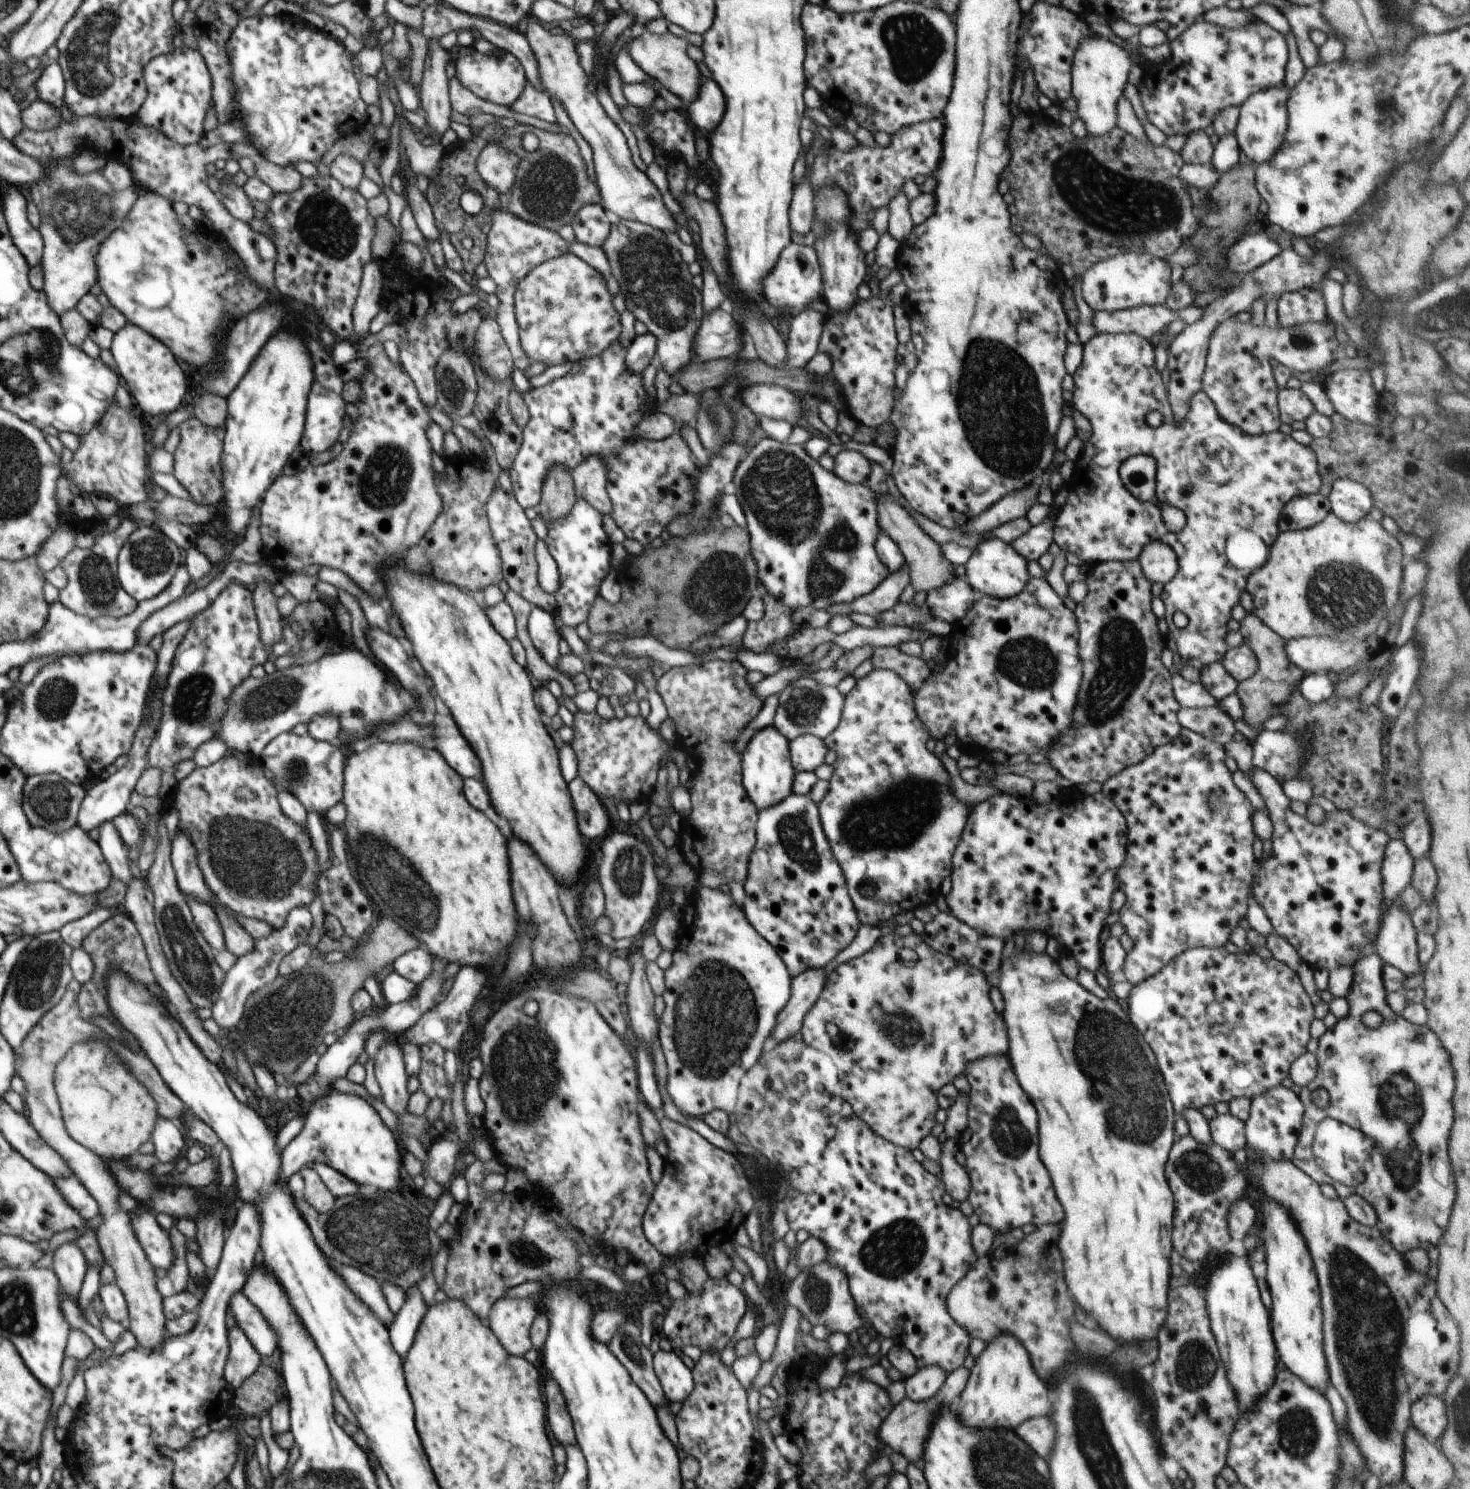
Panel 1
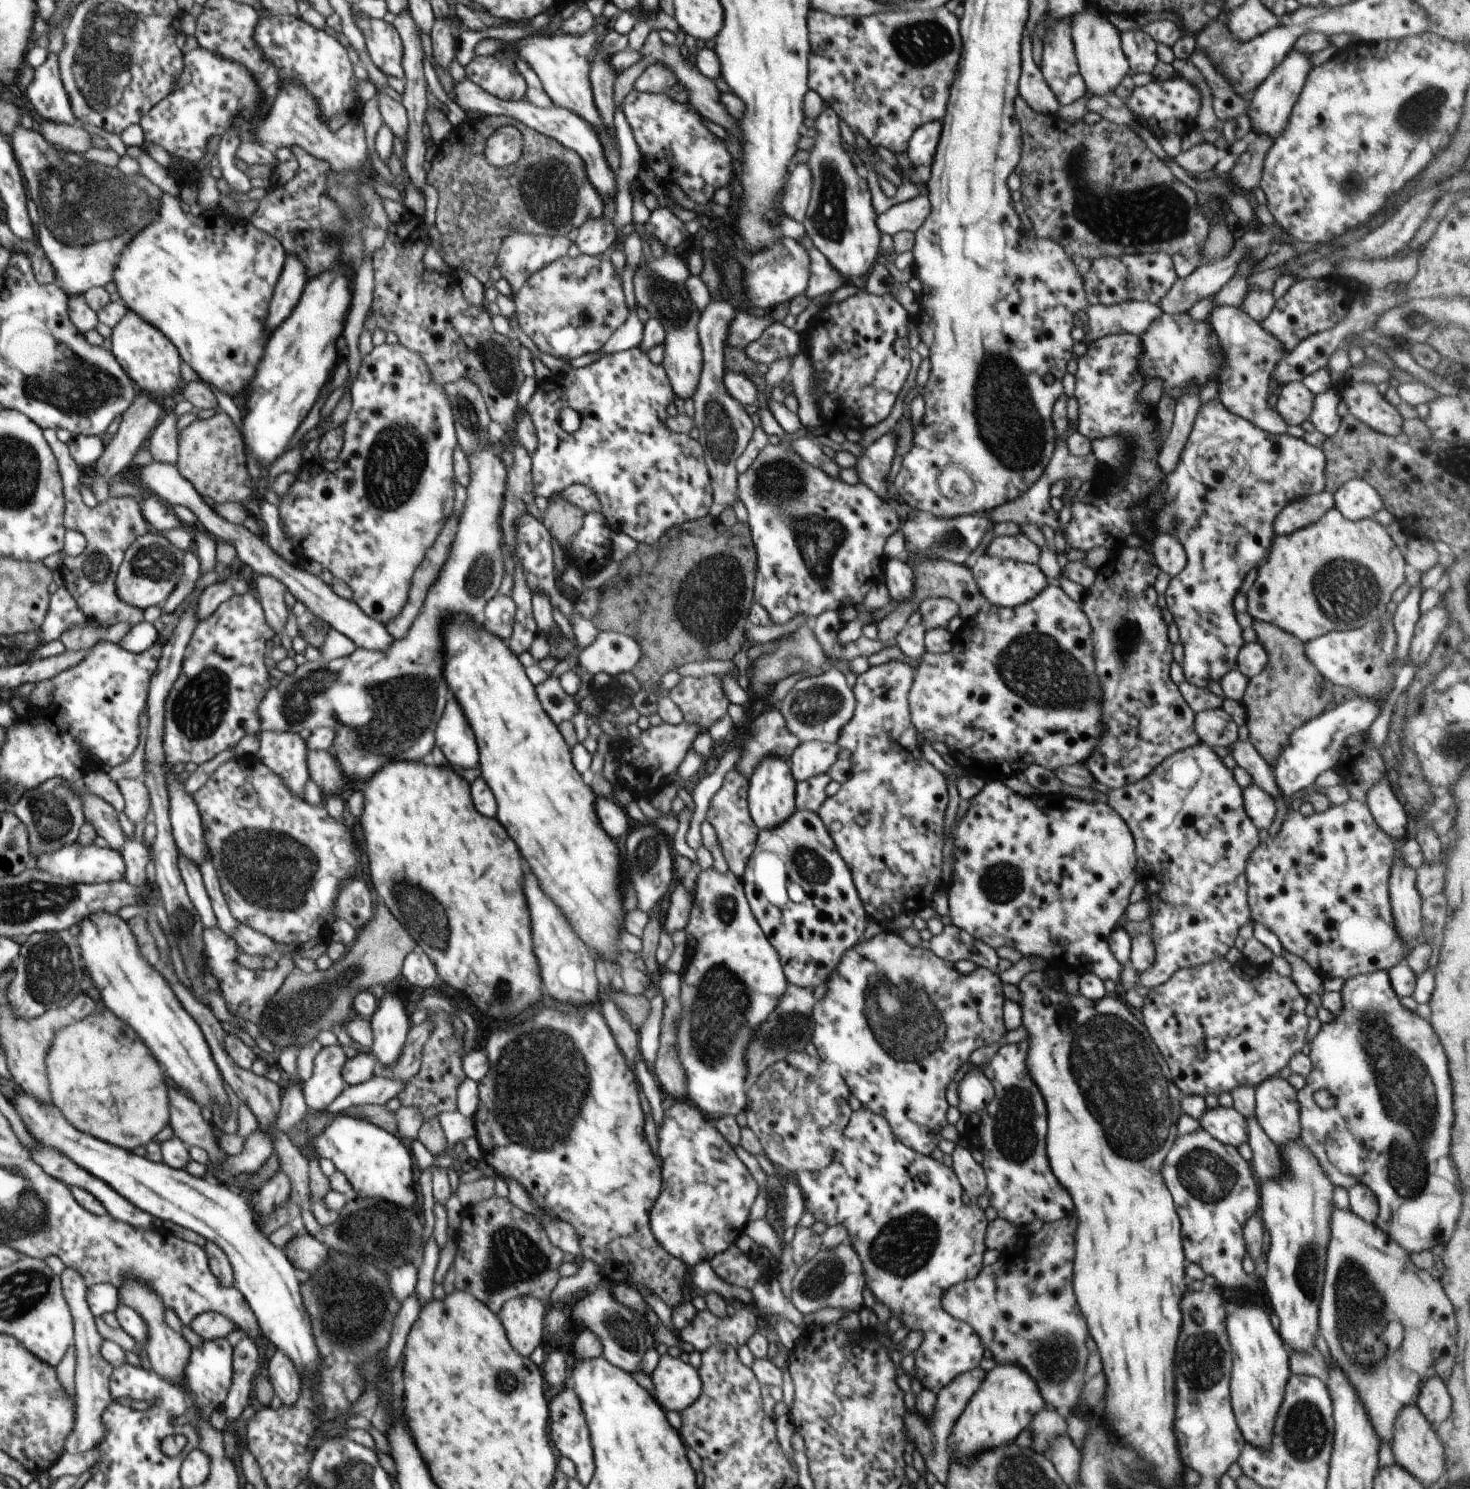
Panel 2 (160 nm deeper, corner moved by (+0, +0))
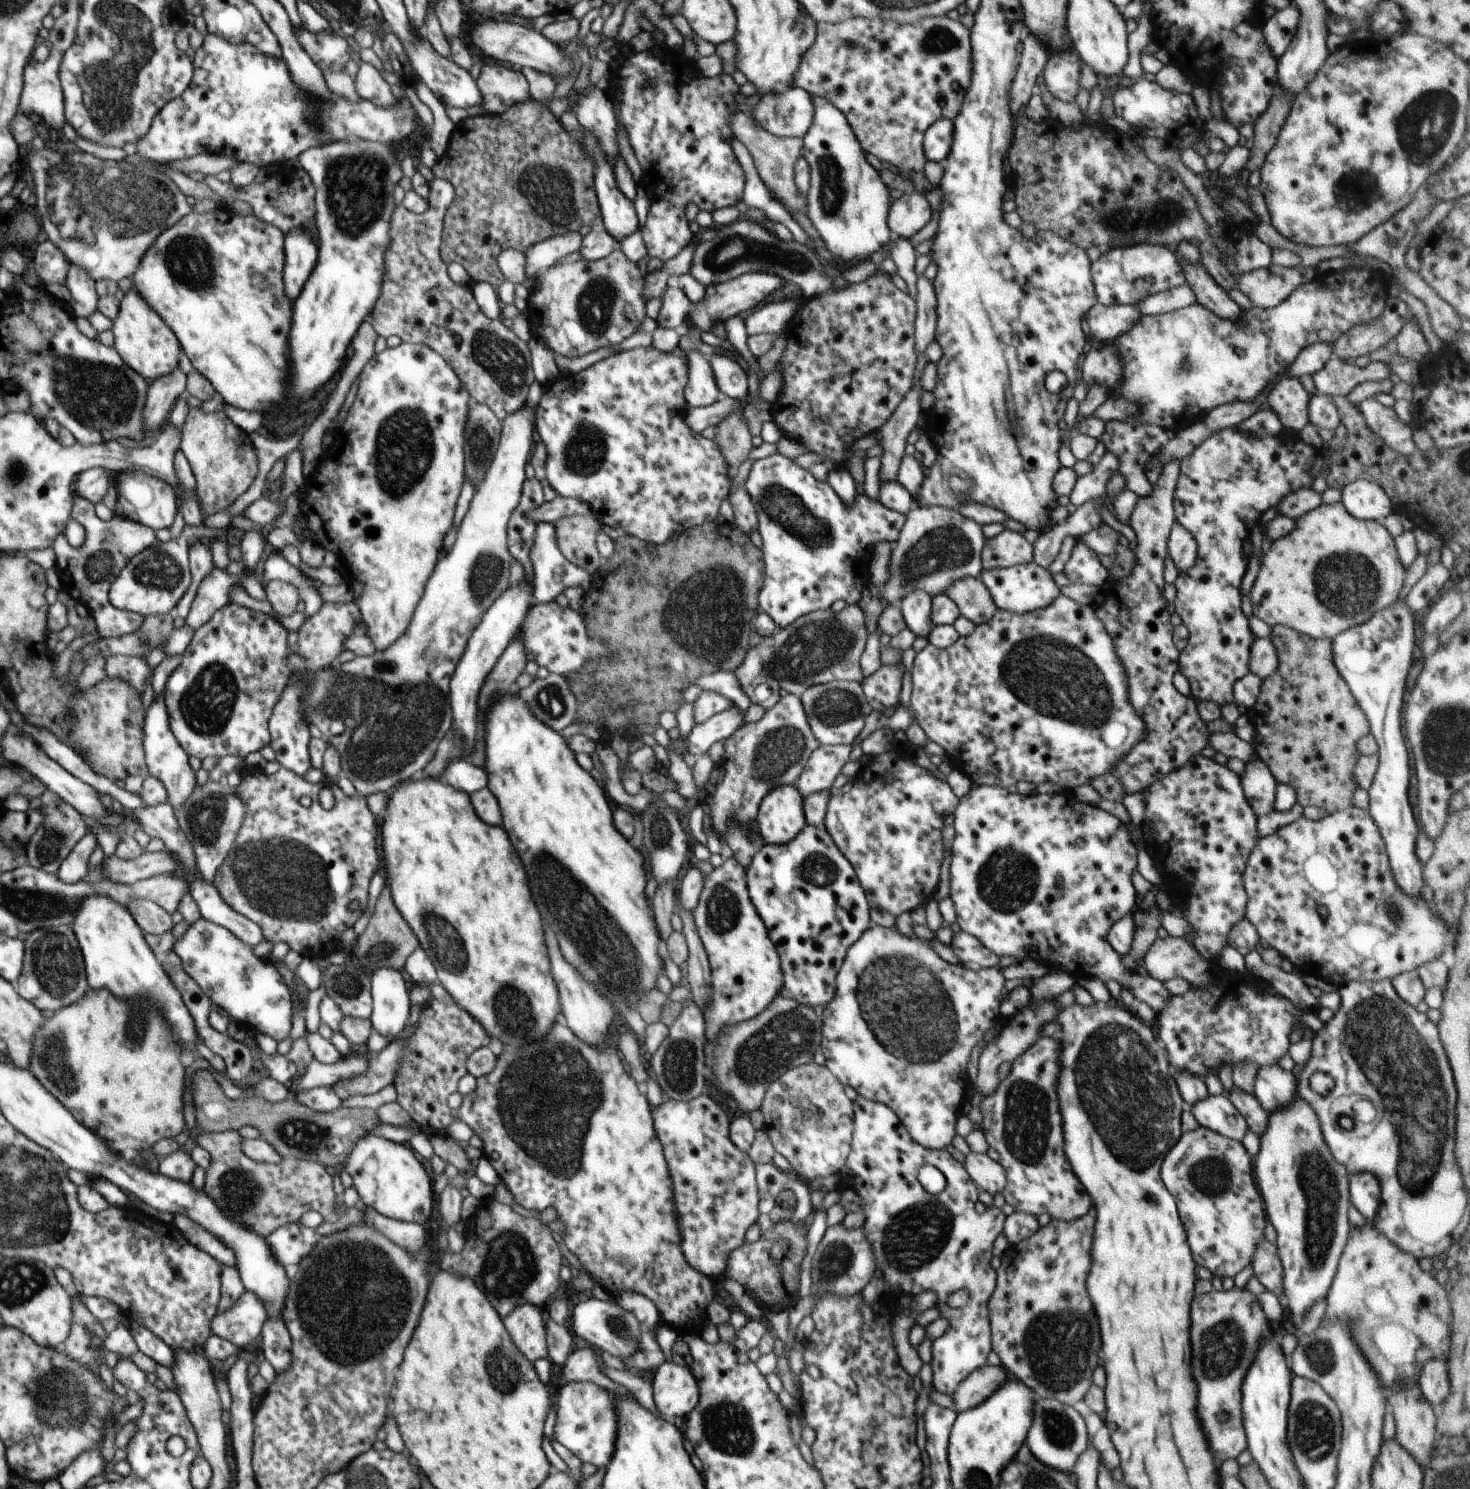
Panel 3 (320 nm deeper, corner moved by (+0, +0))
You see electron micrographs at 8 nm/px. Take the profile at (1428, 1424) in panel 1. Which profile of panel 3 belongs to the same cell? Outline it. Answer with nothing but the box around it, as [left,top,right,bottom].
[1418,1360,1450,1405]

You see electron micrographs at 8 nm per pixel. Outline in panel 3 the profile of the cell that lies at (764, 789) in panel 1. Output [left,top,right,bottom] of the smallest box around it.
[757,785,807,845]

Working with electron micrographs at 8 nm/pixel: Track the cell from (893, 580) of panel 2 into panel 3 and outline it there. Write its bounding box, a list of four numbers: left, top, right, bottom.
[898,590,933,640]

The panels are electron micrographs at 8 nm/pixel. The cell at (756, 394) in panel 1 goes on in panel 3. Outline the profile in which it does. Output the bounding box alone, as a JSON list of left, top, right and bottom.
[708,354,747,401]

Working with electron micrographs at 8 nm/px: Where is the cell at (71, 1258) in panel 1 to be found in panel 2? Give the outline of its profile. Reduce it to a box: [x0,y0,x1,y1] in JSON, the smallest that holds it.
[62,1268,113,1455]

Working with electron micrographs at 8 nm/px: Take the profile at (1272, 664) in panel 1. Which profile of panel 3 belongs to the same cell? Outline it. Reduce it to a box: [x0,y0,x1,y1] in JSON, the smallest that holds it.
[1250,625,1371,815]

